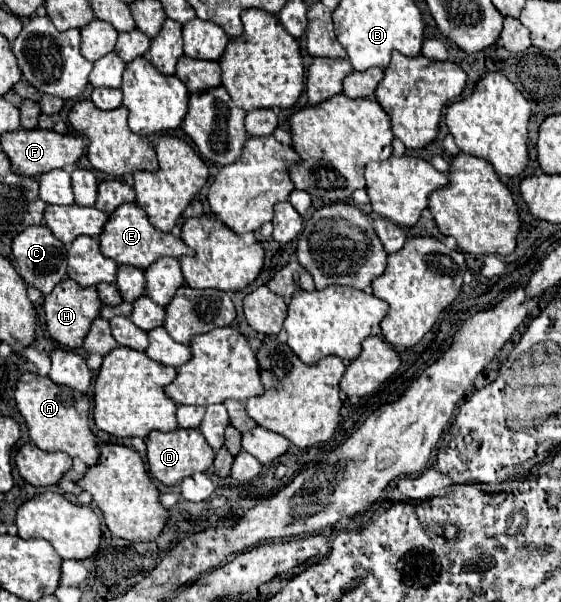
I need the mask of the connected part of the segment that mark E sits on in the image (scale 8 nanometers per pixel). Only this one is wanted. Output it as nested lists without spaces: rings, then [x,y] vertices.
[[[124,203],[122,207],[118,207],[116,211],[112,211],[108,223],[104,225],[100,237],[100,251],[114,259],[116,263],[124,263],[124,265],[134,265],[140,269],[146,269],[150,263],[154,263],[158,257],[182,257],[182,255],[194,255],[194,251],[180,239],[174,237],[172,233],[164,233],[158,231],[150,225],[146,213],[136,205],[136,203]]]

